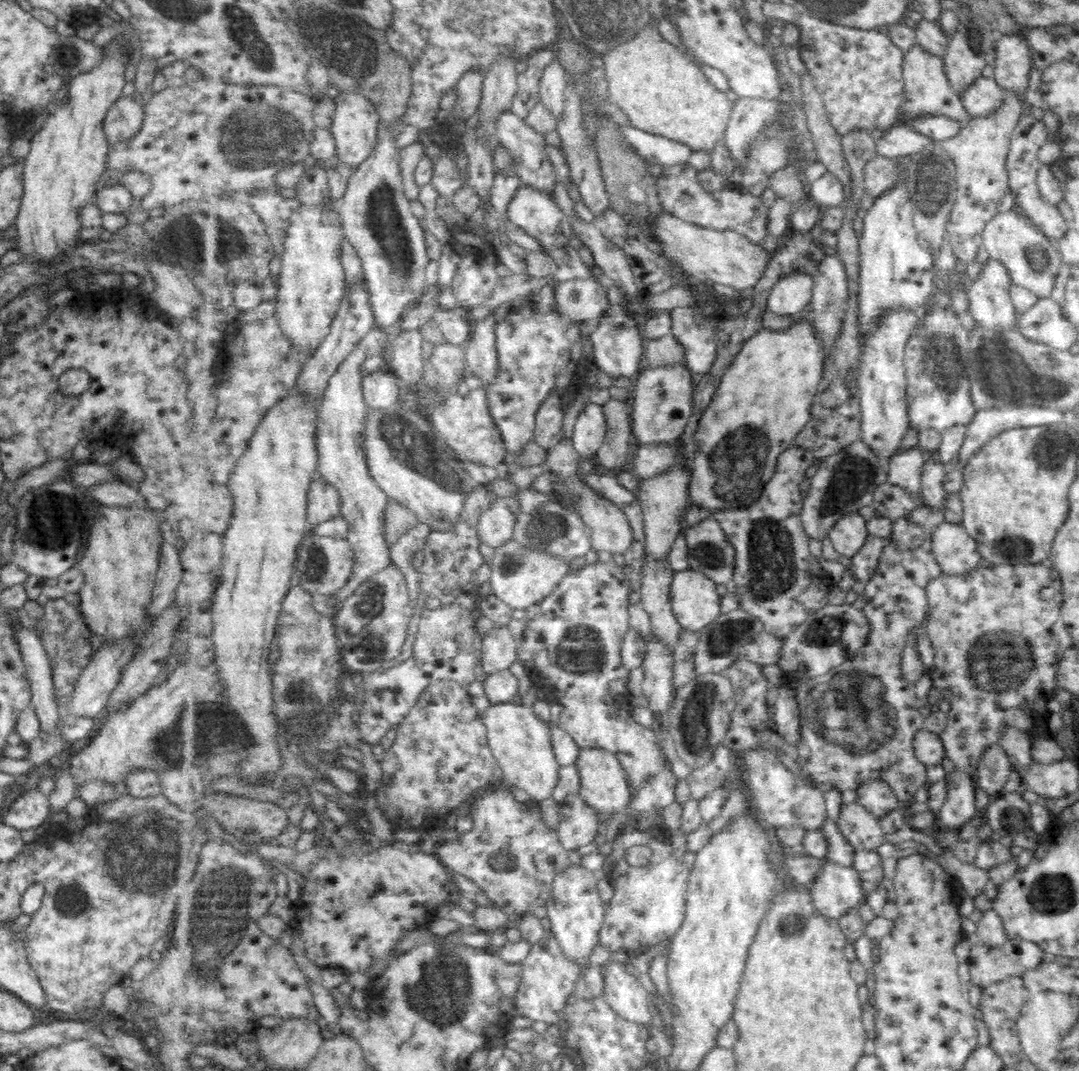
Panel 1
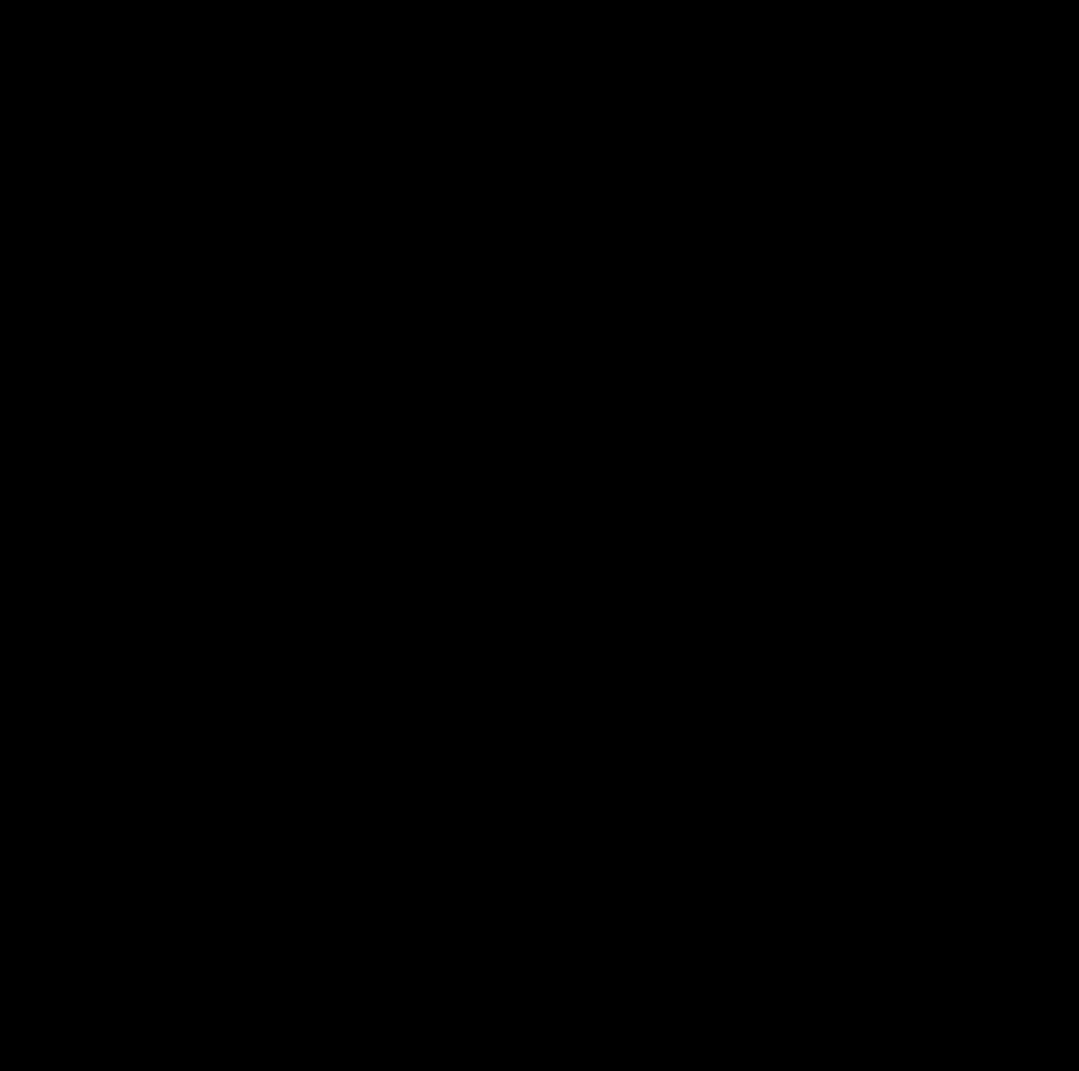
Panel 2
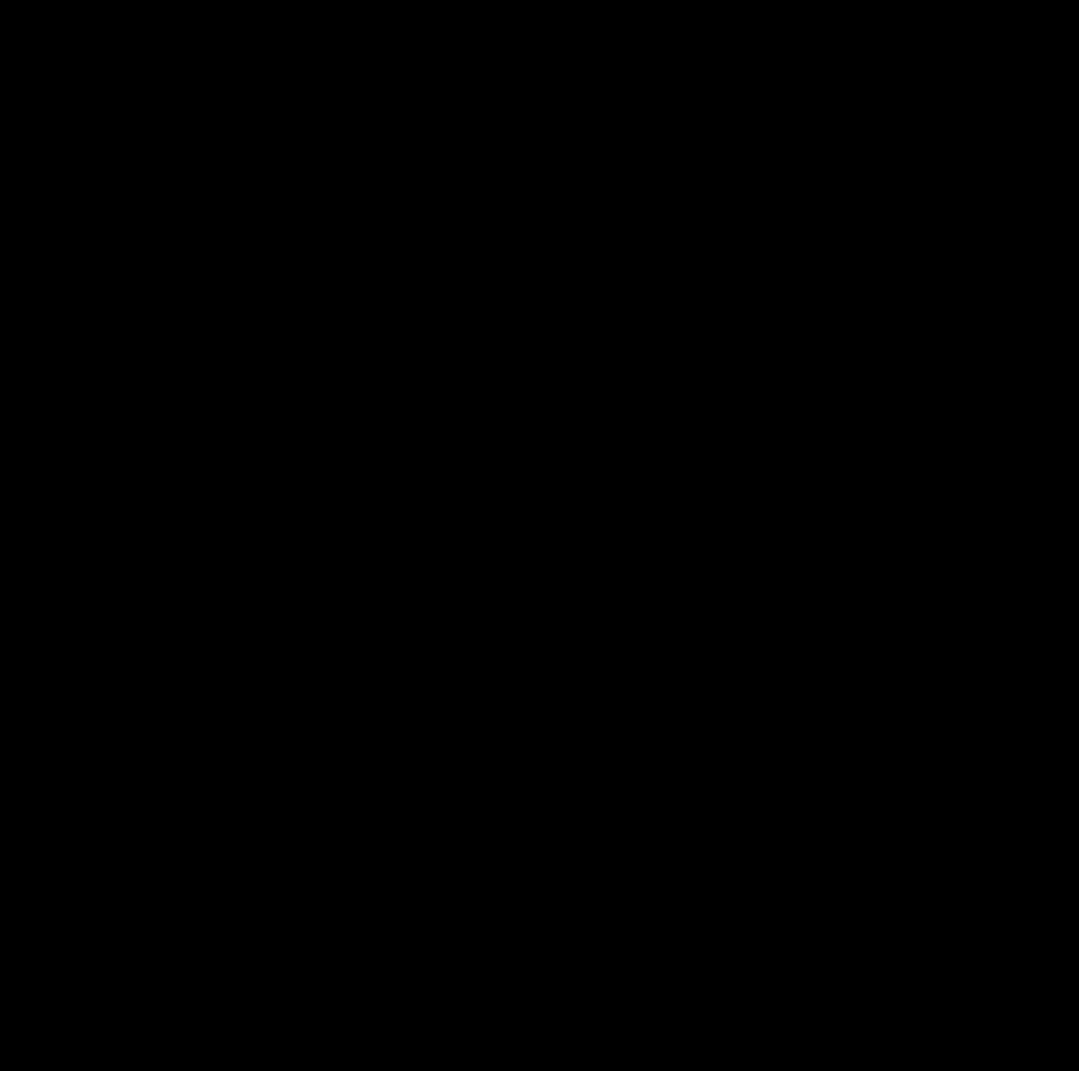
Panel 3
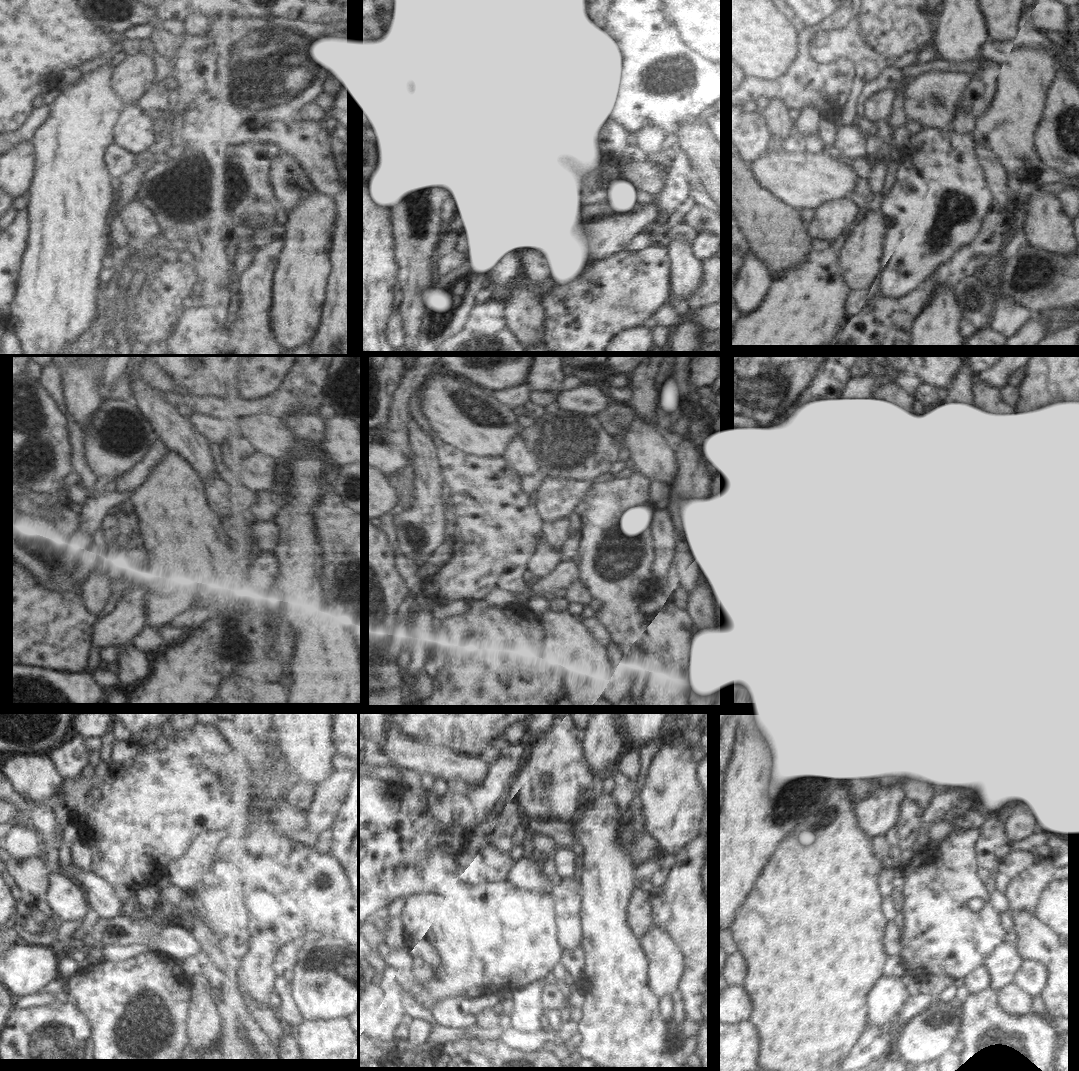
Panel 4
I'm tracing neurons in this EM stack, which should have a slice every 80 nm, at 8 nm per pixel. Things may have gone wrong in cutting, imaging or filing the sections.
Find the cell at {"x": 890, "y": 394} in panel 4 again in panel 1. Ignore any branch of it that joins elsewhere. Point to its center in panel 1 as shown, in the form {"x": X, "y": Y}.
{"x": 849, "y": 536}

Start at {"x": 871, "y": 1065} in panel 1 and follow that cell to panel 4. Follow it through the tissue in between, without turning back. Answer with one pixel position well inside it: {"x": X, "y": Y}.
{"x": 887, "y": 997}

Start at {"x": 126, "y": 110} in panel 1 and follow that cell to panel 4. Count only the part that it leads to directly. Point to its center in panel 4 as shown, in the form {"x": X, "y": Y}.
{"x": 131, "y": 78}

